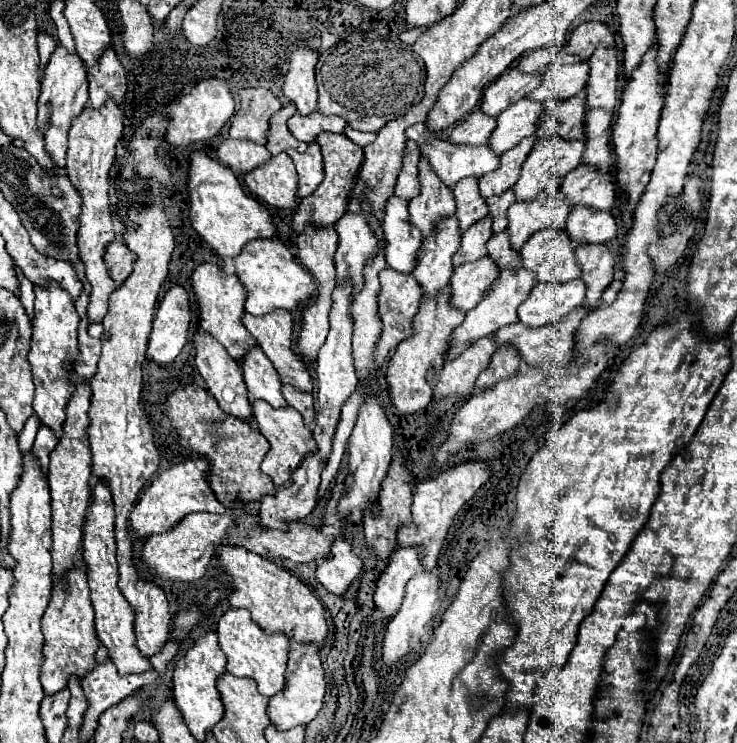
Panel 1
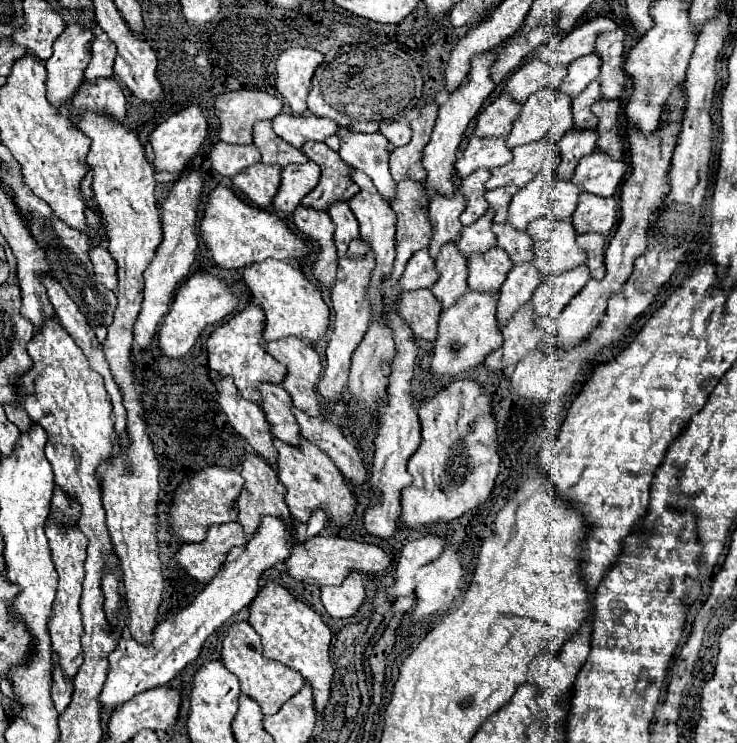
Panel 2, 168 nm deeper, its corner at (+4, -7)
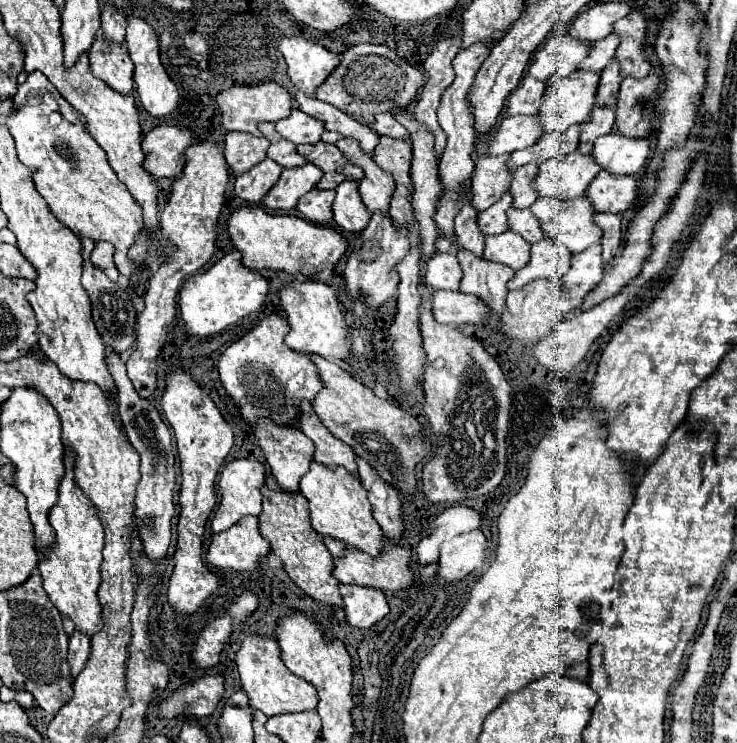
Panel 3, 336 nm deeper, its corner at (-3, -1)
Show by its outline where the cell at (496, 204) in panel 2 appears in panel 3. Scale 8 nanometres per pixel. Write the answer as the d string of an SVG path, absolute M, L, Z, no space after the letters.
M528 164L518 168L512 174L512 182L510 182L510 194L514 198L514 208L528 208L534 200L536 200L536 192L532 190L530 182L536 176L538 166L536 164Z

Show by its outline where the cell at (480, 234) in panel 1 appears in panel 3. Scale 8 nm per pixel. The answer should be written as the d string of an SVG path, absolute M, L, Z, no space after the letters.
M506 192L496 204L492 204L488 210L478 214L478 228L482 234L500 234L508 230L508 220L506 220L506 210L512 206L512 196Z

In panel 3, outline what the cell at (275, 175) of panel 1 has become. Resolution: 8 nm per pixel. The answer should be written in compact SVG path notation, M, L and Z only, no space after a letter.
M266 158L260 164L252 166L248 172L236 176L234 192L242 200L258 204L268 194L268 190L278 182L280 174L282 174L282 166Z

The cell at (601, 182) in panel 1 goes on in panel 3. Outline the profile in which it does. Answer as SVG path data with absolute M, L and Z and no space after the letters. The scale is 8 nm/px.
M608 134L594 142L592 158L596 164L612 176L634 176L638 174L650 154L650 140L626 140L618 134Z

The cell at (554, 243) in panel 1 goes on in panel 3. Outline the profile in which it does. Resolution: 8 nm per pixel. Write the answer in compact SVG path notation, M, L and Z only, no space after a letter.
M586 196L580 198L572 198L572 200L558 200L558 198L538 198L532 206L530 212L534 214L534 218L540 222L542 230L546 236L550 236L552 240L568 246L568 250L572 254L578 254L594 244L600 242L600 228L594 224L592 216L592 204L588 202Z

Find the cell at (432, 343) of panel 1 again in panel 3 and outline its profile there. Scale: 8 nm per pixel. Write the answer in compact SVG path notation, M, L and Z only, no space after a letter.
M464 206L464 210L460 210L460 214L456 216L456 242L462 250L468 250L476 256L482 256L482 248L484 248L484 234L478 232L476 226L476 210L472 210L472 206Z

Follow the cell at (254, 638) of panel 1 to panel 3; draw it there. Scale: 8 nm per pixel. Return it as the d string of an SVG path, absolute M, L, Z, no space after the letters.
M248 634L242 640L240 650L236 652L236 666L240 672L242 688L246 690L248 698L250 698L250 706L264 712L266 716L276 716L276 714L284 714L284 712L304 712L304 710L316 708L316 704L318 704L316 688L310 682L292 674L284 666L282 658L280 658L280 648L278 648L276 640L272 640L270 636Z

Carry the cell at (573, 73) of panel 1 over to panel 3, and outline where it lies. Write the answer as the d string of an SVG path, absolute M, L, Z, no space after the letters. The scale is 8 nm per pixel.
M610 34L608 38L596 42L590 46L590 54L584 58L584 70L590 72L602 72L614 58L614 50L618 46L618 38L616 34Z

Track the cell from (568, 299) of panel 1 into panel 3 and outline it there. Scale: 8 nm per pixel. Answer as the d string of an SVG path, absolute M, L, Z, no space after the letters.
M596 244L572 256L572 268L562 278L562 292L572 302L580 302L600 282L602 276L604 276L602 248Z

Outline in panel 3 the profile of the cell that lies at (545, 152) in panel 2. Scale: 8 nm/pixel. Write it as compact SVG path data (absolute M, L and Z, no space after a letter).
M578 126L570 128L566 134L560 134L560 132L550 132L550 134L542 134L542 138L530 146L530 148L524 148L524 150L518 150L518 152L512 152L510 154L510 160L506 162L506 168L510 172L514 172L516 168L524 166L524 164L542 164L550 158L562 158L562 154L570 154L576 150L578 146Z

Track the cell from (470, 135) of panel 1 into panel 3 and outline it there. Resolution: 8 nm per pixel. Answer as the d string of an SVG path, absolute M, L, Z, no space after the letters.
M528 76L512 90L508 96L508 116L536 116L542 104L542 94L546 90L546 82L536 82Z

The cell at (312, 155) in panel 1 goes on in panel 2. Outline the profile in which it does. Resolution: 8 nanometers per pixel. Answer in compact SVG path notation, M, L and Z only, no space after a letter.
M315 162L289 164L281 170L281 186L273 198L273 208L291 214L301 198L309 194L319 182L319 166Z

